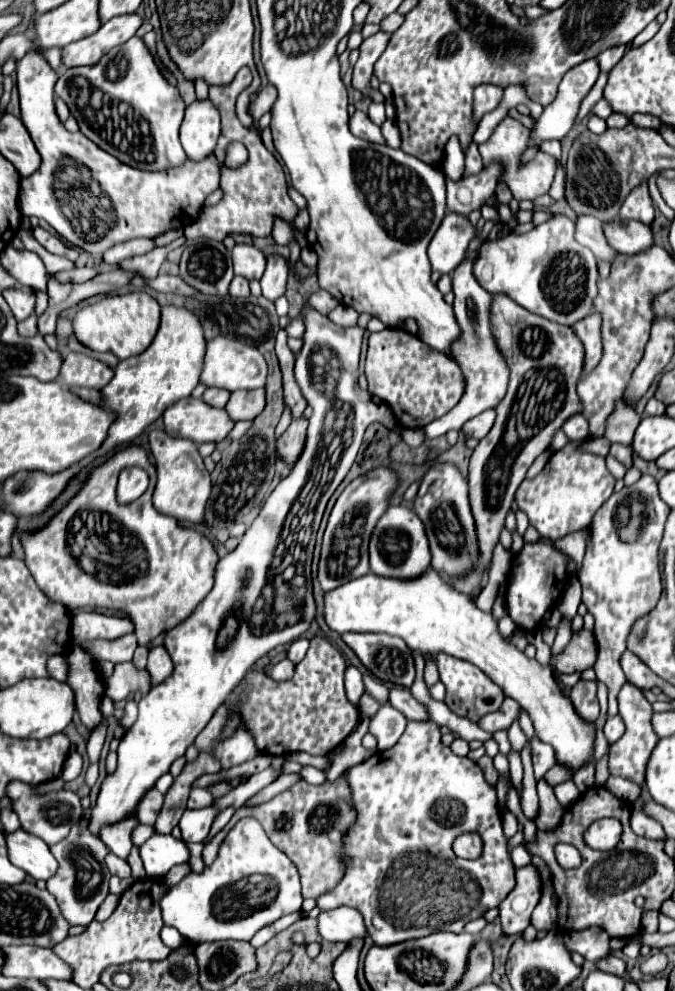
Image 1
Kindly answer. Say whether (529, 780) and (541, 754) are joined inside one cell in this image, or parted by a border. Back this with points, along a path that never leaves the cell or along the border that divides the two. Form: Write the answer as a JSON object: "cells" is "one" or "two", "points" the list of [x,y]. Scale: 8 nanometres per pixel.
{"cells":"two","points":[[531,740],[531,755],[533,769],[537,781]]}

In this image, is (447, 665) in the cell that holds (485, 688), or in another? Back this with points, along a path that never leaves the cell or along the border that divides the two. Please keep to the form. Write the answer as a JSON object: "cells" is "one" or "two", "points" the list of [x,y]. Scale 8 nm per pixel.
{"cells":"one","points":[[487,686],[455,675]]}

